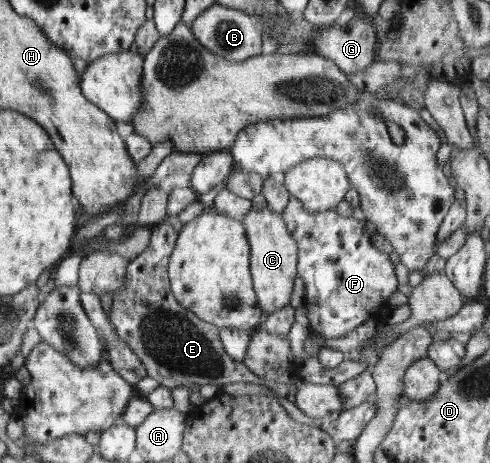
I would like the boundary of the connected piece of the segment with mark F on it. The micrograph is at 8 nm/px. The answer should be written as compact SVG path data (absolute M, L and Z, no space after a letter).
M292 196L289 197L289 203L286 205L286 209L284 209L283 214L281 214L281 218L284 220L286 224L287 230L292 235L292 238L296 241L297 244L297 273L300 278L304 281L305 293L304 293L304 302L303 304L307 308L307 317L309 320L310 331L312 333L316 333L322 335L323 337L330 338L340 338L348 334L348 332L354 331L358 326L365 325L368 320L373 321L373 325L378 327L387 323L387 313L391 310L393 306L389 306L388 300L390 300L390 296L398 290L398 278L396 277L396 272L394 271L394 264L390 259L390 255L384 252L380 252L378 248L372 243L370 240L371 234L367 232L367 228L365 227L365 221L358 221L356 218L342 218L336 212L336 210L330 209L330 214L326 213L326 222L322 224L322 226L328 226L328 230L312 230L312 228L316 228L318 224L316 224L316 213L312 213L304 209L304 206L298 198L294 198Z

